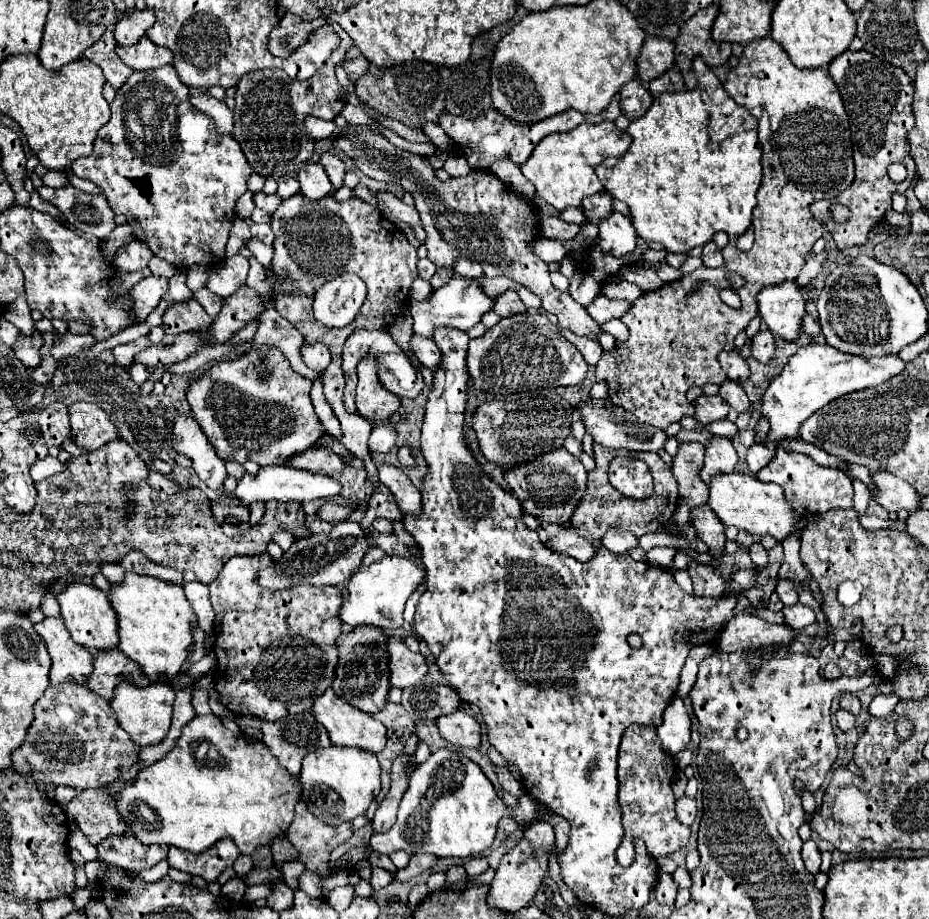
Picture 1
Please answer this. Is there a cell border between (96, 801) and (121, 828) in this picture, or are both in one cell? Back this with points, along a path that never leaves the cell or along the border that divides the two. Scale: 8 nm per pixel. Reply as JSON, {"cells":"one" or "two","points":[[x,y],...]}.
{"cells":"one","points":[[120,828]]}

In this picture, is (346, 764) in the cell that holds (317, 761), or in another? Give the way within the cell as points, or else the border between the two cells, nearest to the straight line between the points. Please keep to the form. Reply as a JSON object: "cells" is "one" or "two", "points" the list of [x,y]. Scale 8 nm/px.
{"cells":"one","points":[[331,766]]}

